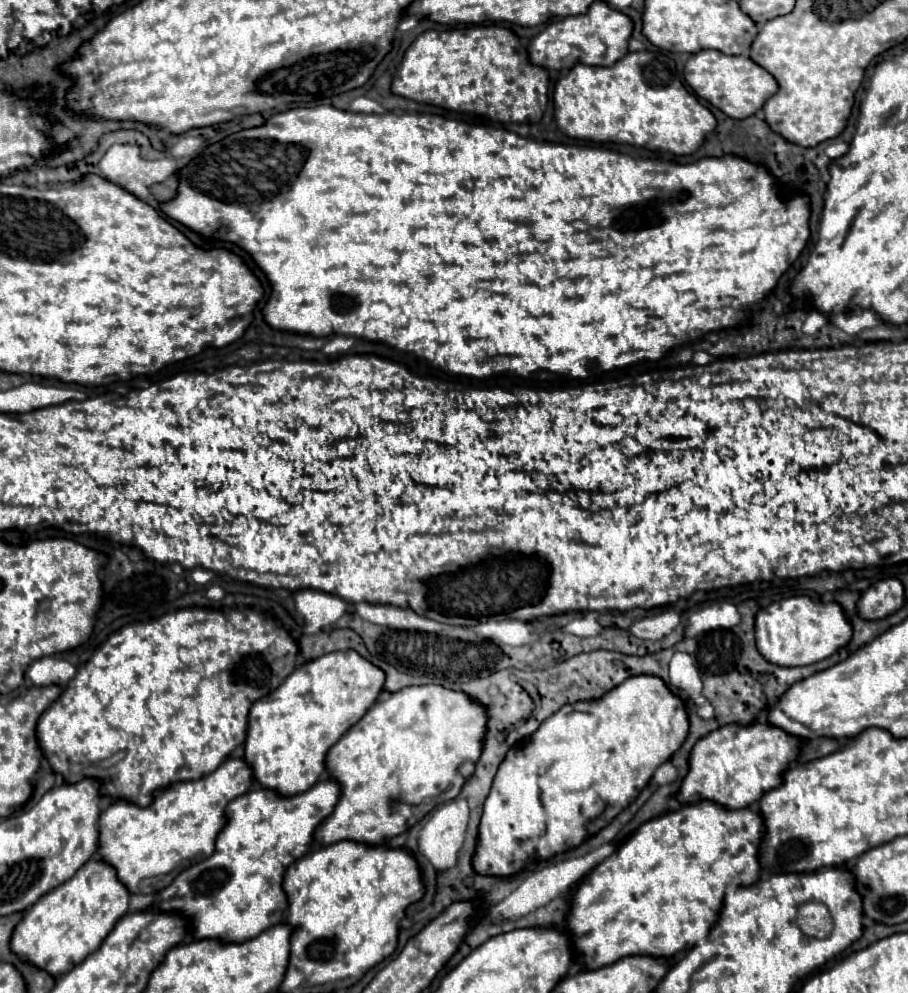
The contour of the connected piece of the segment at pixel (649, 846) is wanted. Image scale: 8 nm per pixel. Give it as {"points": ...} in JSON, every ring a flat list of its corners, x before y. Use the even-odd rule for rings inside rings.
{"points":[[711,800,685,804,675,812,645,822,619,850,585,874,571,898,567,922,579,958,589,970,595,970,625,956,647,954,671,958,697,946,709,934,713,922,717,922,717,914,721,914,725,886,749,886,759,880,761,862,757,854,761,854,761,834,765,834,761,814,751,808,729,810]]}

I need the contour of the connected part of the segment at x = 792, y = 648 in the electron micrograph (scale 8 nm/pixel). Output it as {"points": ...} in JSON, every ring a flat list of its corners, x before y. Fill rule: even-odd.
{"points":[[793,596,793,598,773,602,767,608,759,610,759,614,755,618,757,648,759,648,759,652,765,660,769,660,773,664,779,664,779,666,809,666,809,664,815,664,819,660,825,660,837,648,847,646,851,636,853,636,853,628,849,624,849,620,845,618,845,612,843,612,839,602,823,604,823,602,811,600,809,596]]}

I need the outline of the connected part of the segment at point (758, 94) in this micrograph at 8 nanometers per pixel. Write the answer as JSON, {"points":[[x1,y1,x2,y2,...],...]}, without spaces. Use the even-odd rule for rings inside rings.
{"points":[[701,50,697,54,691,54,685,64,685,80,697,96,705,98,731,118,753,116,763,108,767,98,771,98,779,90,777,80,765,68,757,66,749,56,727,56,719,50]]}

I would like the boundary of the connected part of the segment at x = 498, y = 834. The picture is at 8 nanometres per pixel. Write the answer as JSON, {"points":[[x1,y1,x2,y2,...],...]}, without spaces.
{"points":[[649,674,627,678,601,700,565,704,529,740,511,748,499,766,483,806,479,846,473,856,475,870,479,874,509,876,523,870,529,862,547,860,553,854,581,844,639,796,653,772,681,748,687,734,689,716,685,702,669,690,663,678]]}

